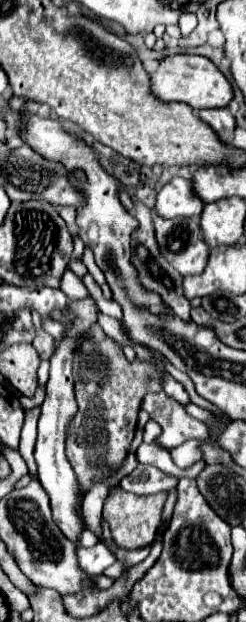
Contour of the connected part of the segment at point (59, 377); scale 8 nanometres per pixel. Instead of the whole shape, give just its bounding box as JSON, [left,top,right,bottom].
[34,297,96,543]

